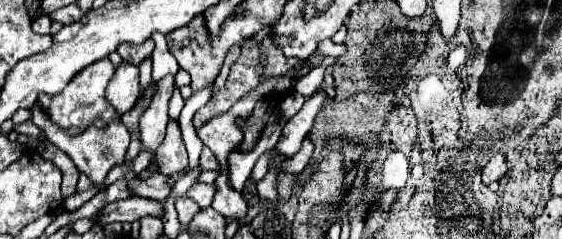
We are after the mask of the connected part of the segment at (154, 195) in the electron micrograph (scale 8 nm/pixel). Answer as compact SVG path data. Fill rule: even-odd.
M153 175L149 181L145 181L145 185L137 185L137 195L157 201L167 201L167 197L171 195L171 185L167 183L167 177Z

